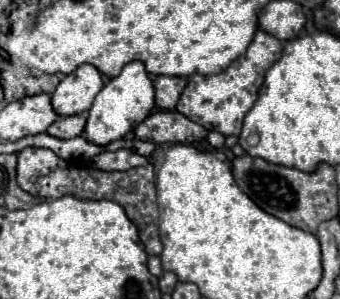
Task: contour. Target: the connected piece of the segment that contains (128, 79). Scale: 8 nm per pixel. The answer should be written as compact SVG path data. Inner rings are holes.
M134 60L128 62L120 76L112 78L96 96L90 112L88 112L88 120L86 120L86 128L84 128L84 138L96 146L106 146L122 136L126 136L128 132L132 132L146 116L150 116L150 112L154 110L154 86L152 80L144 68L142 62Z

